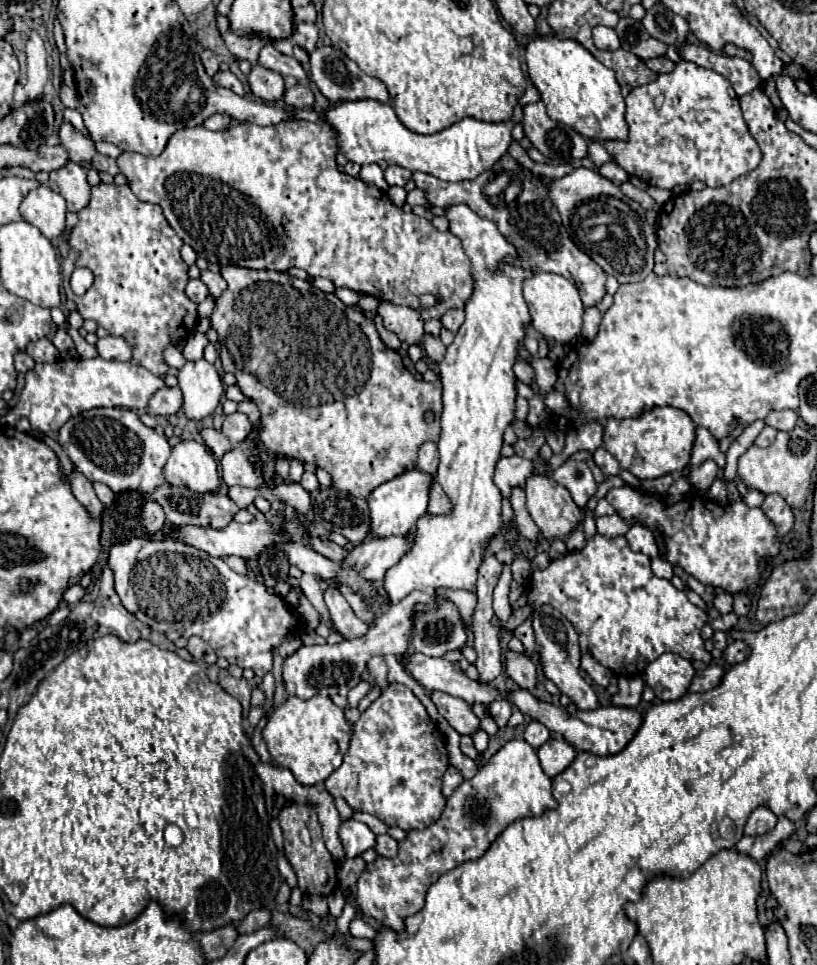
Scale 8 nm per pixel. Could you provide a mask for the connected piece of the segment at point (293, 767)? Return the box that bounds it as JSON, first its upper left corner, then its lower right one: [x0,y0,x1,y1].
[262,694,350,786]

